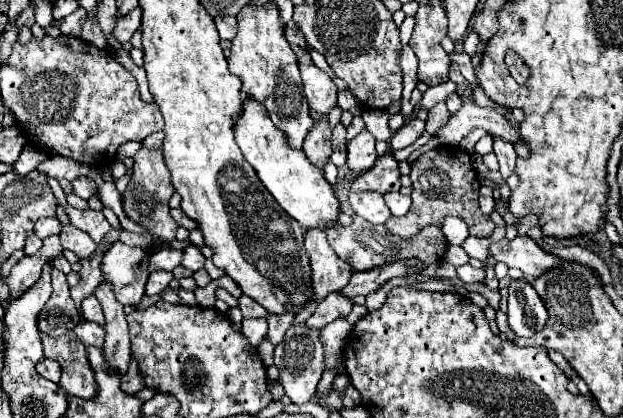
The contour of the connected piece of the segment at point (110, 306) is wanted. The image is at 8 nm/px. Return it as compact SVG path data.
M101 281L95 289L95 297L99 299L105 313L105 355L113 369L127 371L131 361L131 339L129 339L129 323L125 319L123 305L115 299L113 285L109 281Z

